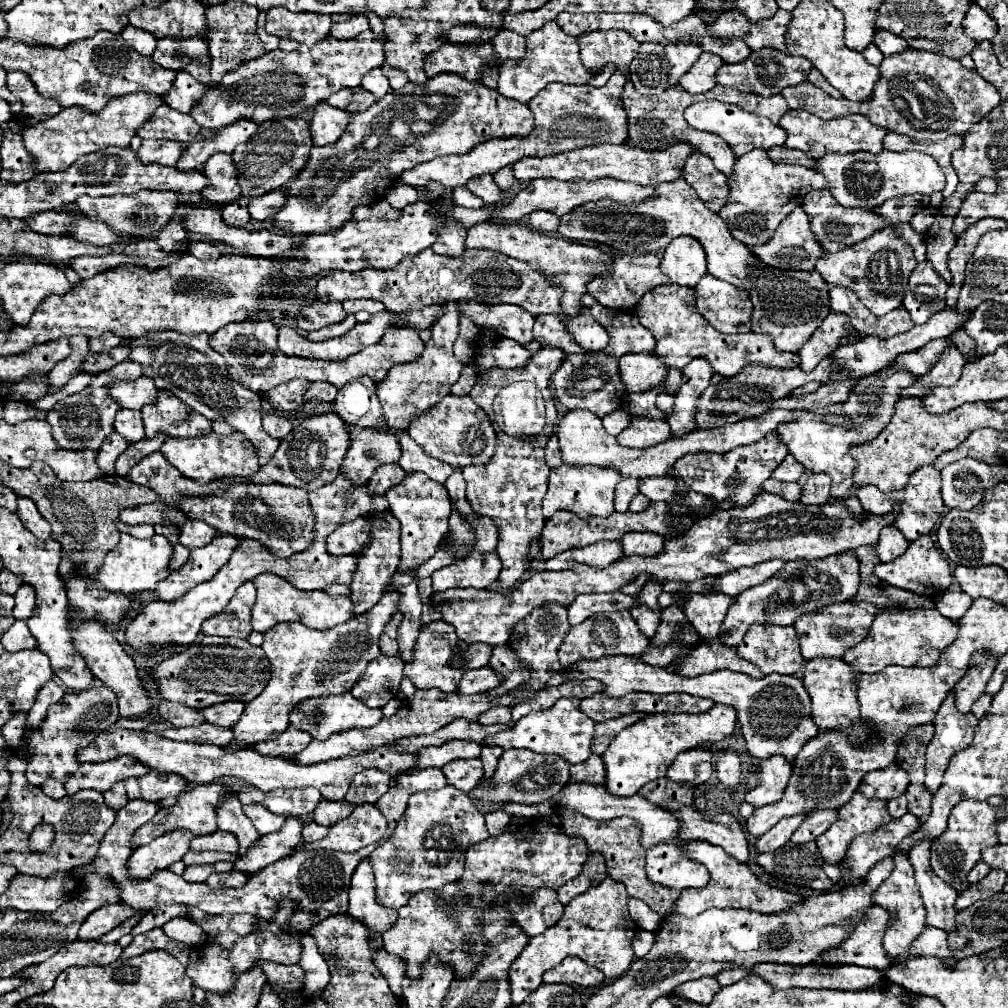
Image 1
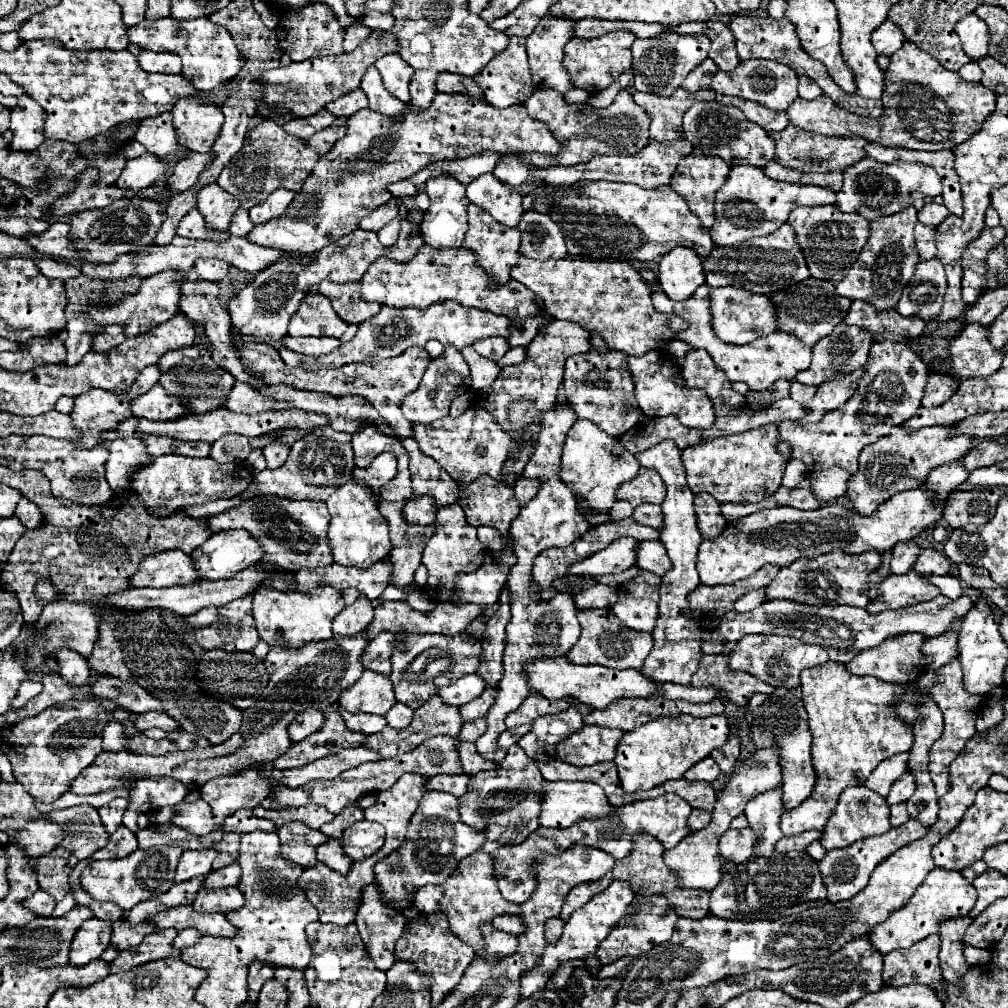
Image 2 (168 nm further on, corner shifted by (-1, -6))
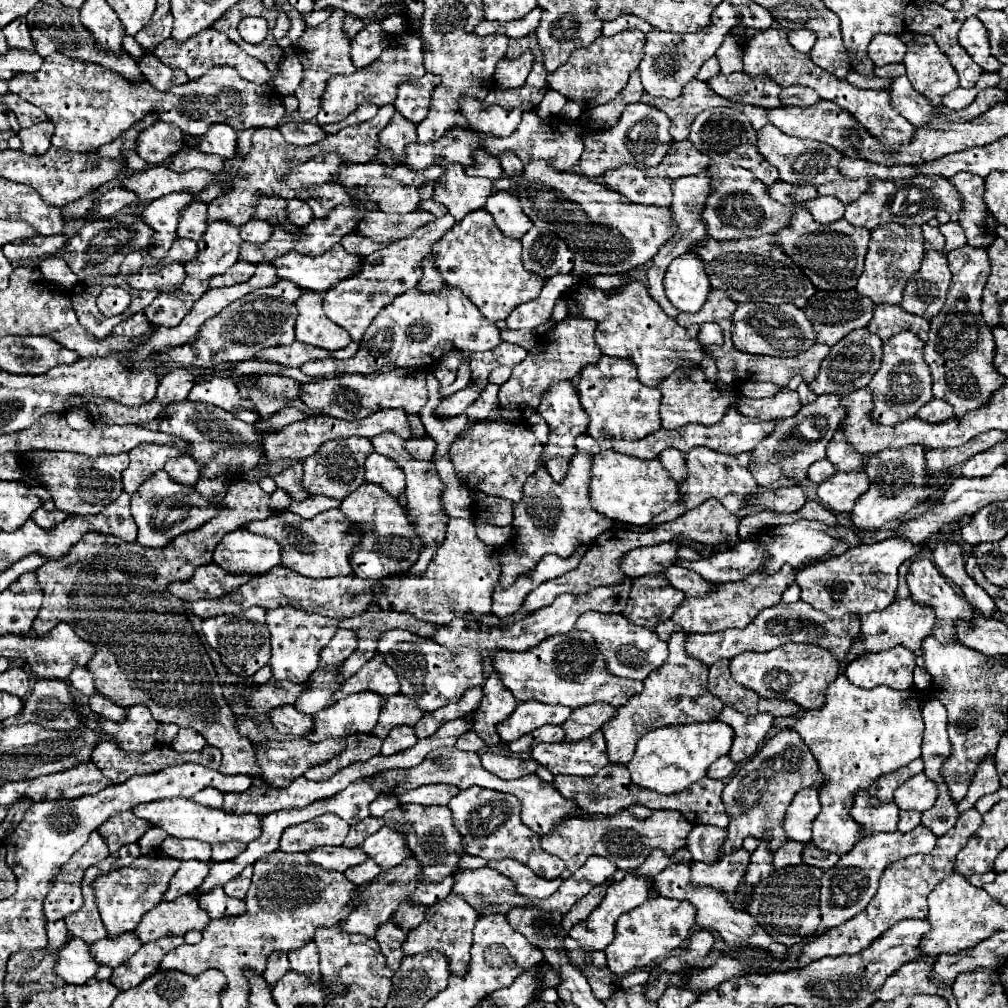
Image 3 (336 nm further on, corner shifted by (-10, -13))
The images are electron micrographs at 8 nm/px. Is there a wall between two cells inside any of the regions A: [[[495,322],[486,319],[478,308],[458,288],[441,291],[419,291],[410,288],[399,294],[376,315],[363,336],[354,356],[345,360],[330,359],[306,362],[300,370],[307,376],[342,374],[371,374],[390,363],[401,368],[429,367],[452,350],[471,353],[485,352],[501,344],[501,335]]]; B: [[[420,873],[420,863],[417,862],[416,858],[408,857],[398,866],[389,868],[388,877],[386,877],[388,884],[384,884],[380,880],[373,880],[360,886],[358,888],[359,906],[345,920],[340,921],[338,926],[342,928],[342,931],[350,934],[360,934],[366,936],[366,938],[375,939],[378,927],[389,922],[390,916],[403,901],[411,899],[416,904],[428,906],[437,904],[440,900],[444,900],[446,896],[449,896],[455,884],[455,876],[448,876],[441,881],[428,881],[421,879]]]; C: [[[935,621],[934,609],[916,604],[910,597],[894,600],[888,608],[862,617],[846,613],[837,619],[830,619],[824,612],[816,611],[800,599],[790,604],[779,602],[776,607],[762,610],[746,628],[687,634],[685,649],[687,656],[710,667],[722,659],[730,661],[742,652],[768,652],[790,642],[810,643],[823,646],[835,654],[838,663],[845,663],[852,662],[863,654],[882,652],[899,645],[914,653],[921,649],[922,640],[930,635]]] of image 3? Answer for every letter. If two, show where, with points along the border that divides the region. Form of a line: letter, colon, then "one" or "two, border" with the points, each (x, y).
A: one
B: one
C: two, border (860, 617), (859, 631), (848, 649), (847, 661)

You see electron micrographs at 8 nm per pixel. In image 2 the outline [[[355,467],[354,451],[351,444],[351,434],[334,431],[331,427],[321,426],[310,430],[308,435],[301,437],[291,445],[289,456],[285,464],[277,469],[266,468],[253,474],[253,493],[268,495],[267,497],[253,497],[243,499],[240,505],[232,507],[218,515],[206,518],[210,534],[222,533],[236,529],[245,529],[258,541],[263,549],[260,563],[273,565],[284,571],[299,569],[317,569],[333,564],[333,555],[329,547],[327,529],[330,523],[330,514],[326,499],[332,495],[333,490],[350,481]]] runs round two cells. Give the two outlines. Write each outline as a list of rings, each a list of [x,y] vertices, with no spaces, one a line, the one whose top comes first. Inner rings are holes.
[[[321,426],[310,430],[308,435],[301,437],[291,445],[289,456],[285,464],[277,469],[266,468],[263,471],[254,472],[253,474],[253,493],[259,495],[285,497],[294,500],[321,500],[332,495],[333,490],[340,488],[341,485],[350,481],[352,471],[355,467],[354,451],[351,444],[351,434],[342,431],[334,431],[331,427]]]
[[[264,496],[243,499],[240,503],[237,507],[206,518],[210,534],[245,529],[263,549],[260,563],[284,571],[317,569],[333,564],[327,538],[330,514],[326,501]]]

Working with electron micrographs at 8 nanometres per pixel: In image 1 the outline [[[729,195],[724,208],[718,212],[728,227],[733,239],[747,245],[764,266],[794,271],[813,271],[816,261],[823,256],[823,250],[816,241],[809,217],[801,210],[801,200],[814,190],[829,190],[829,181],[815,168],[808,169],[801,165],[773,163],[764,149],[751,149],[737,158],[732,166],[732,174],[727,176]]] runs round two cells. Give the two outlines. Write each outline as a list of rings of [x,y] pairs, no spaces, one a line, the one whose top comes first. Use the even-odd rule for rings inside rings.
[[[751,149],[737,158],[732,174],[727,176],[729,195],[724,208],[718,212],[733,239],[747,247],[772,239],[780,222],[801,206],[801,200],[814,190],[829,190],[829,181],[815,168],[773,163],[764,149]]]
[[[801,206],[787,215],[780,226],[777,227],[772,239],[760,245],[749,247],[752,255],[755,255],[759,262],[764,266],[775,267],[776,269],[789,269],[794,271],[813,271],[816,261],[823,256],[823,250],[816,241],[811,227],[809,226],[809,217],[801,210]]]

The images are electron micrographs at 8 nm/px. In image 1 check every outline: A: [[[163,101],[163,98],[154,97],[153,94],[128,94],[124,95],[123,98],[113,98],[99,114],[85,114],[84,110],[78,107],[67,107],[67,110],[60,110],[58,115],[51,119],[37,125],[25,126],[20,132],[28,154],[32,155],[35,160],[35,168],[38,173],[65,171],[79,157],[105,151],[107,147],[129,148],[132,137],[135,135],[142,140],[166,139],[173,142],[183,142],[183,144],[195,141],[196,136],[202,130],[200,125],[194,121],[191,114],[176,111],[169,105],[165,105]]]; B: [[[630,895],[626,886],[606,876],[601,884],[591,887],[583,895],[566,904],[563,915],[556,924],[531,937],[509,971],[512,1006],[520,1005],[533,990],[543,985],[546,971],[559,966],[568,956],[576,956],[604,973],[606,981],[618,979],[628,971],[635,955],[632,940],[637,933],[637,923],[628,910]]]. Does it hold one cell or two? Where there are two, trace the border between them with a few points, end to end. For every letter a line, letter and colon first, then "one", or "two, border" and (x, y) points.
A: two, border (162, 101), (151, 116), (135, 131), (137, 134)
B: one

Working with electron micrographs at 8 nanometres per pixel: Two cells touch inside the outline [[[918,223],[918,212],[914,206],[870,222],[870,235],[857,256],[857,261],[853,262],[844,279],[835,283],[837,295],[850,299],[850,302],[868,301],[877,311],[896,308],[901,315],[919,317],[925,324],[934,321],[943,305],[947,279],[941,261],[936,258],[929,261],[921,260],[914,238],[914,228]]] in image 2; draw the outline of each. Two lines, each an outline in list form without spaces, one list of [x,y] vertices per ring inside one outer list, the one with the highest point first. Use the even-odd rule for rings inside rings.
[[[914,206],[870,222],[870,235],[857,261],[853,262],[844,279],[835,283],[837,295],[850,299],[850,302],[868,301],[877,311],[897,308],[903,289],[921,260],[914,238],[914,228],[918,223],[918,212]]]
[[[936,258],[920,260],[909,284],[903,289],[896,309],[905,317],[919,317],[928,324],[938,317],[946,289],[946,273],[941,261]]]

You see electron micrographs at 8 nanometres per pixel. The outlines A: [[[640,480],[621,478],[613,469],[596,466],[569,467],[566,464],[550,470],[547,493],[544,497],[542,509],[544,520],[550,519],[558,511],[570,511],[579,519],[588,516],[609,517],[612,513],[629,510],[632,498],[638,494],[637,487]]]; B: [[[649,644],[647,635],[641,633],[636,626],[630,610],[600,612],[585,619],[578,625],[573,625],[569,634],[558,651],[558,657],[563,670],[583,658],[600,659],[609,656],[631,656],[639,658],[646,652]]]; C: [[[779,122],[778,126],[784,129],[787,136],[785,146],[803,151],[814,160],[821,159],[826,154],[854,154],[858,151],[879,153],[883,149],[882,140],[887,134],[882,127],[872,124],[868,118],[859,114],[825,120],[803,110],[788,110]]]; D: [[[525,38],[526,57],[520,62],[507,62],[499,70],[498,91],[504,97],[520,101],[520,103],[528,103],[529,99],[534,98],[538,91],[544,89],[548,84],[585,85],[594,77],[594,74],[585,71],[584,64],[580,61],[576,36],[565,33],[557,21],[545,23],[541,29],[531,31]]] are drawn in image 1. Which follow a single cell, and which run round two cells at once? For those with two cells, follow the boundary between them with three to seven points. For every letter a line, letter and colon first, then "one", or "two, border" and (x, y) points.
A: two, border (621, 478), (614, 488), (613, 509), (615, 511)
B: one
C: one
D: one

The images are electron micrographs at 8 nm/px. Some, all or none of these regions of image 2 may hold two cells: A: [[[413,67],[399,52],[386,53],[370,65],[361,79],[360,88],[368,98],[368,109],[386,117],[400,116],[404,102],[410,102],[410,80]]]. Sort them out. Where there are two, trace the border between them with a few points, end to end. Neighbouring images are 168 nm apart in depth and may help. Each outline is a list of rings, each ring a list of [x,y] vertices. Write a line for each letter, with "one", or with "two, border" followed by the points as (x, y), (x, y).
A: two, border (374, 64), (383, 85), (397, 99), (403, 102)

